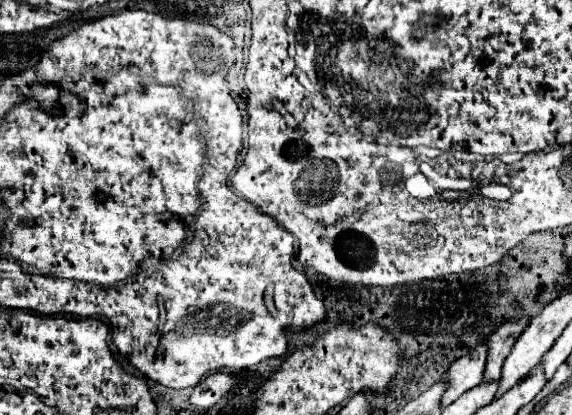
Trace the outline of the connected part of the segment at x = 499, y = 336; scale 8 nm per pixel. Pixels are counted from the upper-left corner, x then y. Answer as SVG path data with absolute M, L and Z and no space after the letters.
M521 318L519 322L509 320L509 322L501 324L501 326L487 338L487 364L485 364L485 372L483 372L483 382L499 380L503 360L505 360L507 354L511 352L517 336L525 330L527 322L529 322L529 318Z

